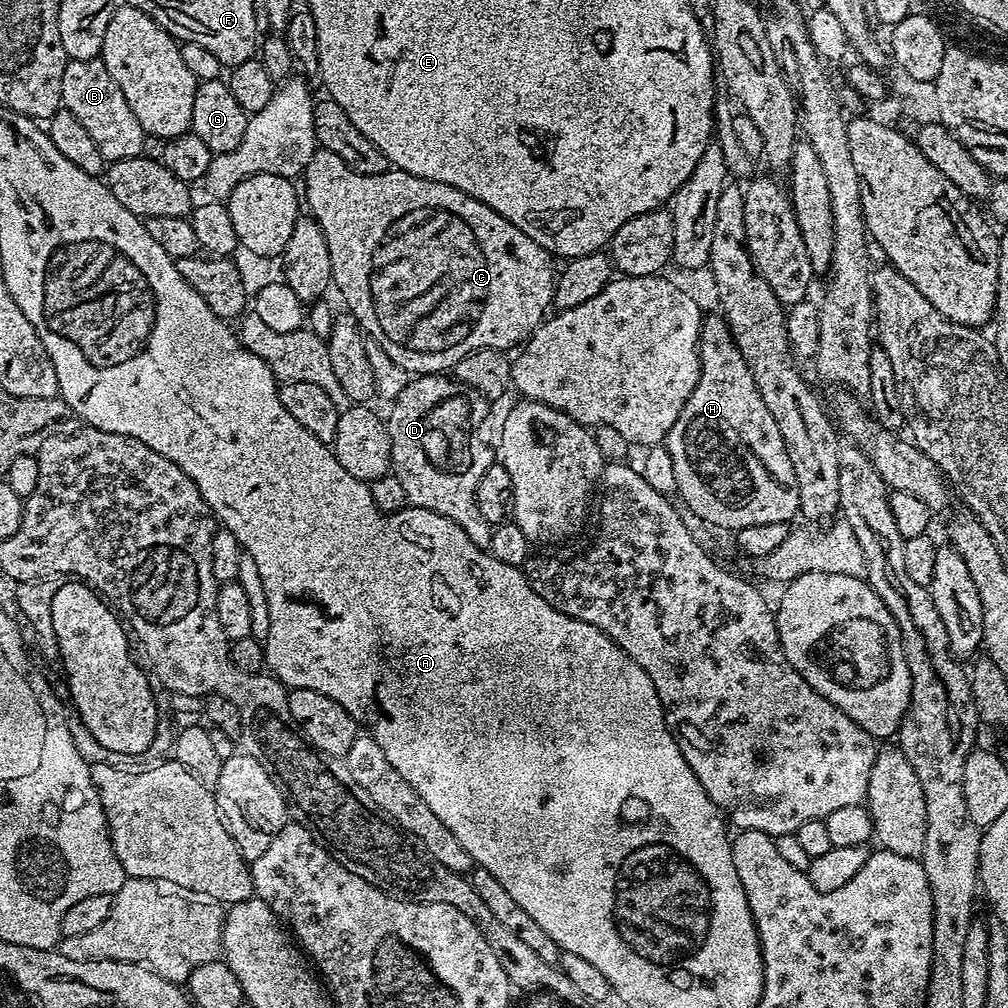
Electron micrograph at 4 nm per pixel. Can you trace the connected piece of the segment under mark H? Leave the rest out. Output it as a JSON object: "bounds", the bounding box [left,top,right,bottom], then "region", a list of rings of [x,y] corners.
{"bounds":[666,312,793,516],"region":[[[714,312],[701,321],[699,340],[700,374],[698,386],[687,399],[682,414],[668,431],[666,447],[674,463],[674,478],[679,499],[697,516],[716,516],[720,496],[728,494],[728,454],[740,454],[736,442],[744,442],[770,466],[770,470],[788,472],[793,468],[778,422],[771,417],[758,392],[754,376],[734,343],[723,315]]]}

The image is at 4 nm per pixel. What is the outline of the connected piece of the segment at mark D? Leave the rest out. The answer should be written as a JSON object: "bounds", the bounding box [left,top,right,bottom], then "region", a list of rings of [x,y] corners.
{"bounds":[386,374,494,550],"region":[[[420,374],[415,378],[409,379],[408,385],[402,390],[402,394],[398,394],[398,398],[391,401],[390,408],[392,413],[386,416],[388,433],[390,434],[390,446],[392,447],[392,467],[391,475],[398,478],[398,482],[402,482],[403,488],[406,489],[406,498],[409,505],[413,508],[425,508],[434,514],[442,514],[446,518],[450,518],[450,522],[454,522],[458,526],[462,526],[462,530],[466,530],[466,538],[470,538],[470,542],[474,542],[474,546],[487,550],[490,546],[490,534],[494,527],[490,522],[486,522],[486,518],[482,518],[482,510],[478,510],[478,502],[476,501],[476,491],[478,490],[478,482],[482,482],[482,474],[486,474],[486,470],[494,463],[494,448],[488,445],[486,437],[480,433],[480,427],[484,424],[484,419],[488,416],[488,407],[490,401],[488,397],[483,396],[478,390],[474,390],[470,386],[461,384],[459,380],[448,374]]]}

